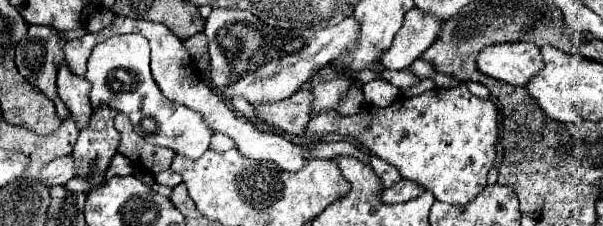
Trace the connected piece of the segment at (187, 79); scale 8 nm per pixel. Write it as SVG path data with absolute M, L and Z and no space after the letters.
M117 17L111 25L107 25L105 29L101 29L99 33L87 33L79 39L71 39L63 45L63 55L65 55L65 63L71 69L71 73L83 77L85 69L87 69L87 59L93 51L93 47L105 39L109 39L111 35L117 33L141 33L149 45L151 45L151 71L153 71L153 79L159 85L161 93L171 99L173 103L181 103L191 107L193 111L201 113L207 121L207 125L215 131L215 133L223 133L227 137L231 137L235 141L237 151L243 157L255 159L255 161L273 161L275 165L279 165L285 171L295 171L295 169L303 169L303 165L307 165L309 157L303 151L301 145L295 145L291 141L287 141L281 135L275 133L261 133L255 125L251 125L249 121L245 121L241 115L237 115L235 111L231 111L227 107L227 103L223 101L223 97L219 97L213 89L209 89L209 85L205 81L201 81L193 69L191 69L191 57L187 53L187 49L183 47L183 43L161 23L149 23L149 21L139 21L139 19L129 19L129 17Z

